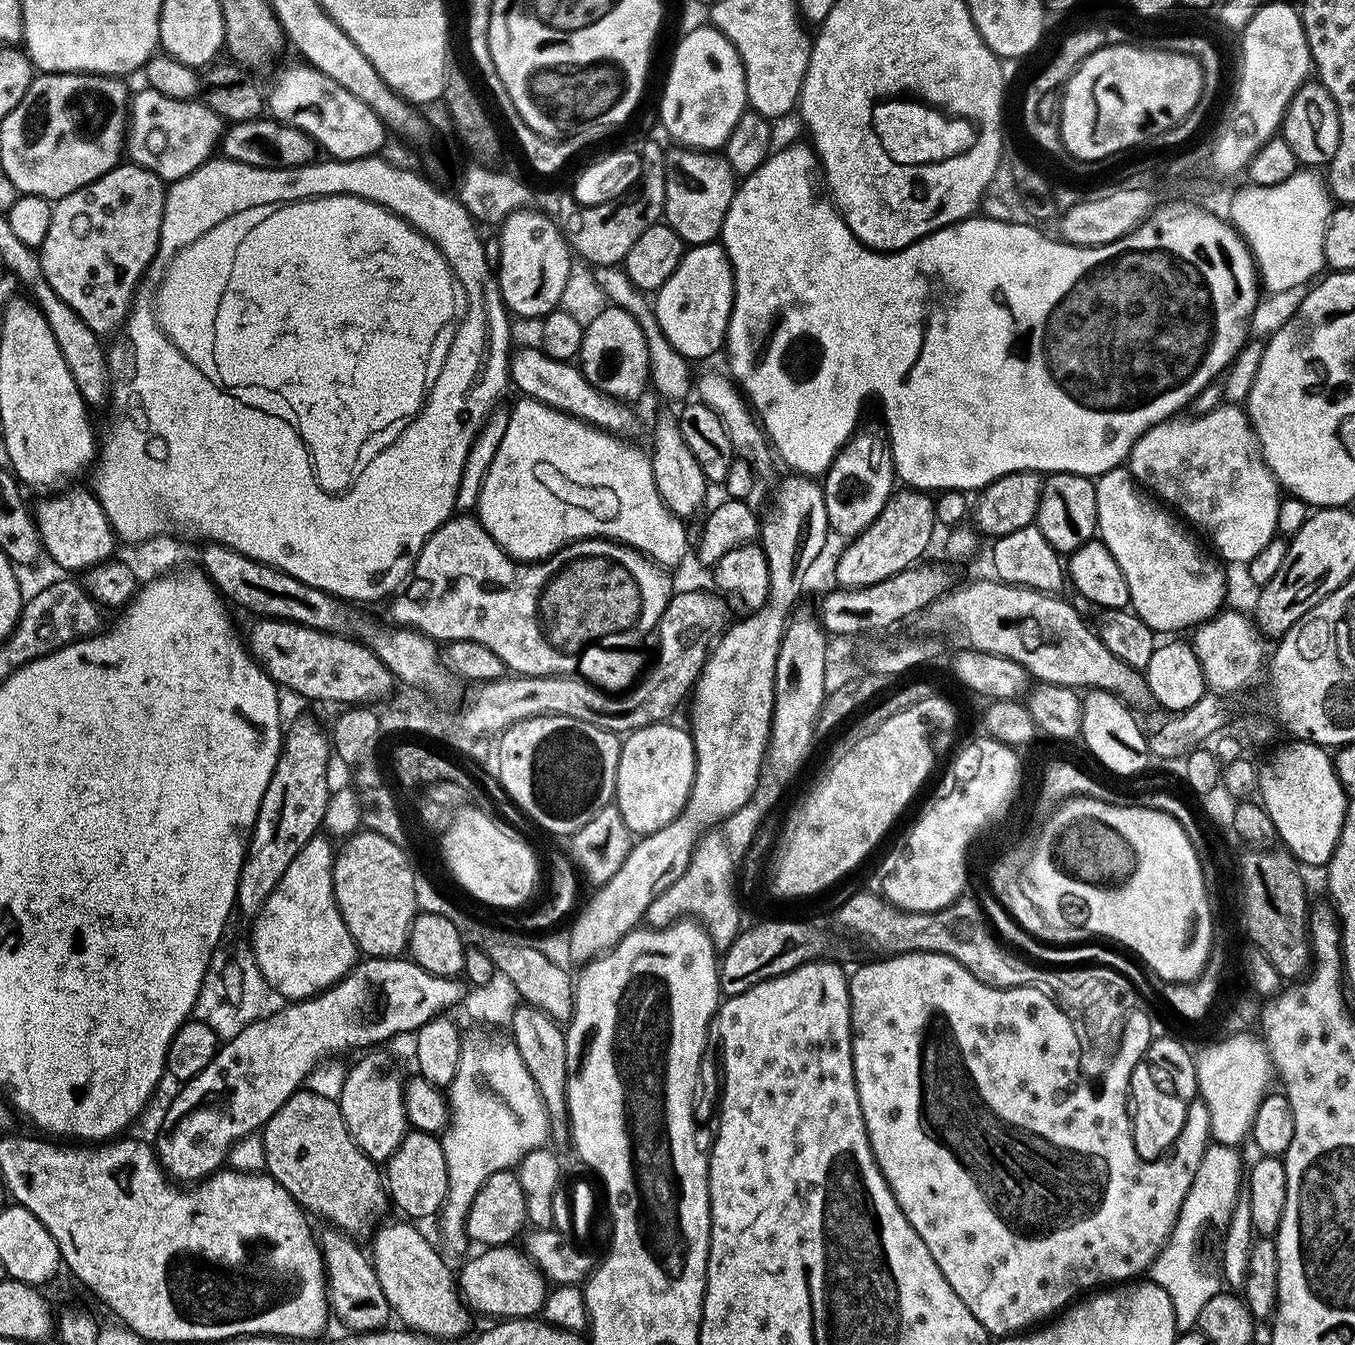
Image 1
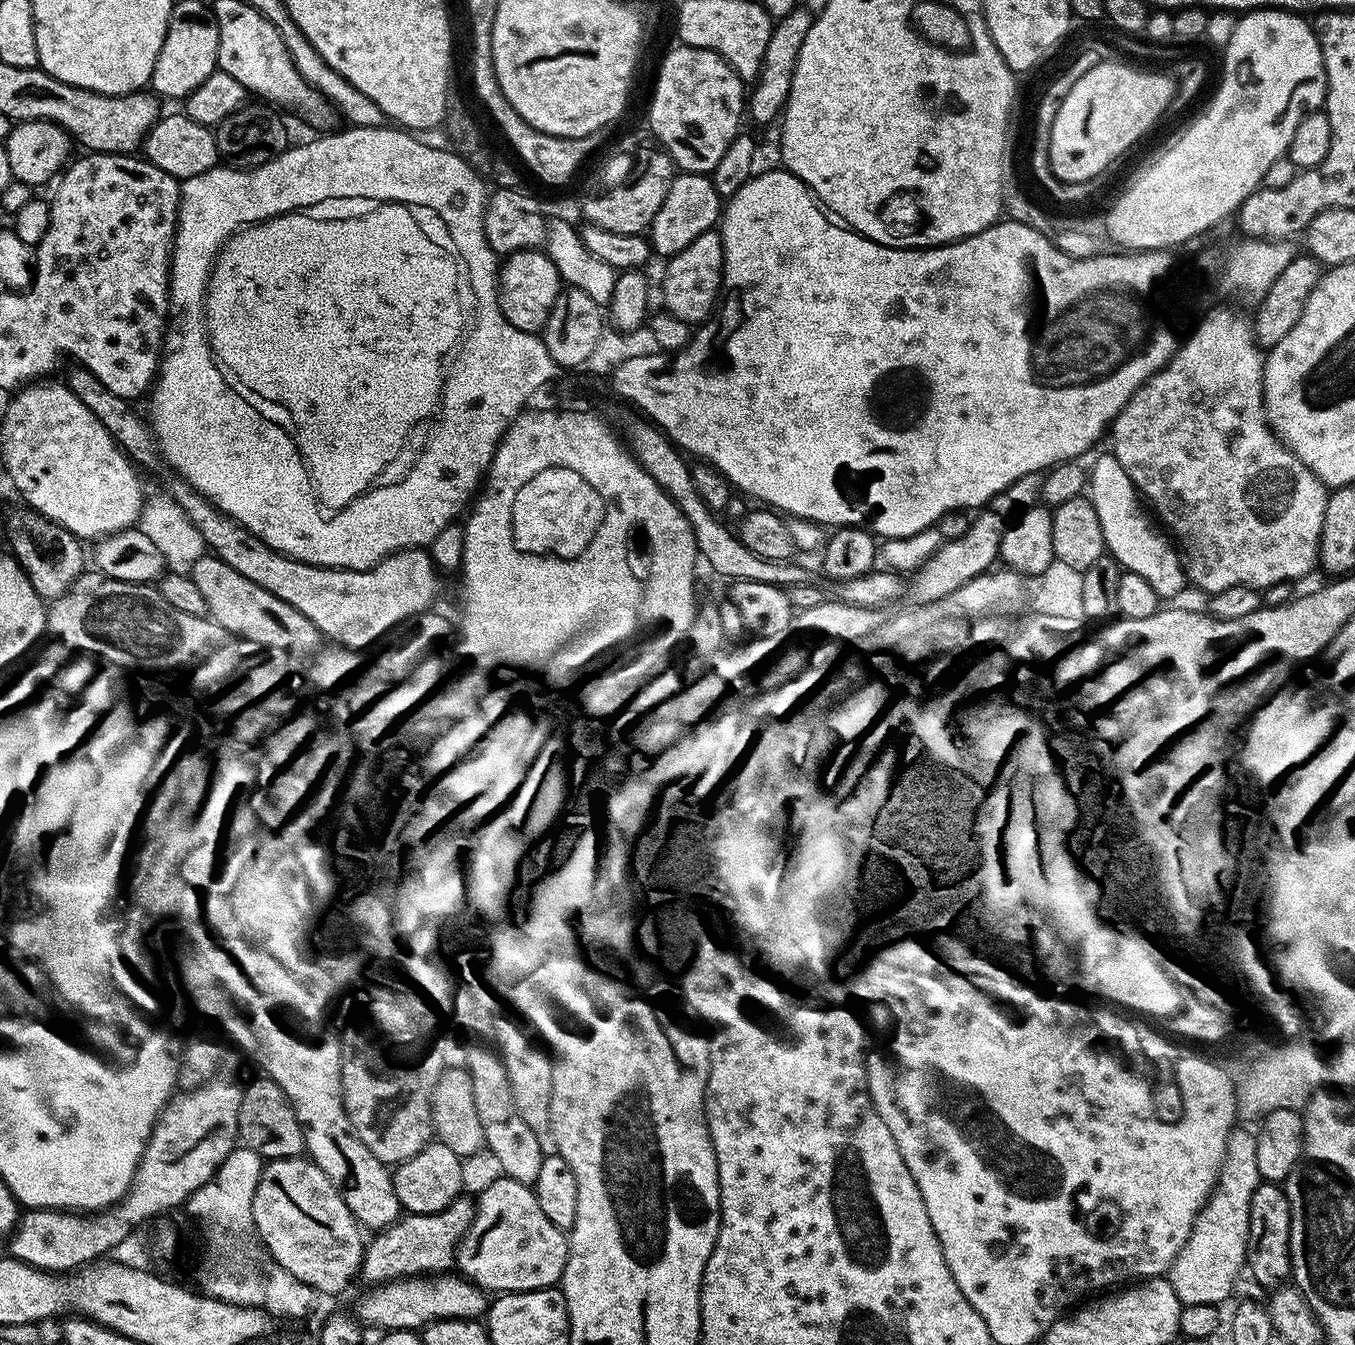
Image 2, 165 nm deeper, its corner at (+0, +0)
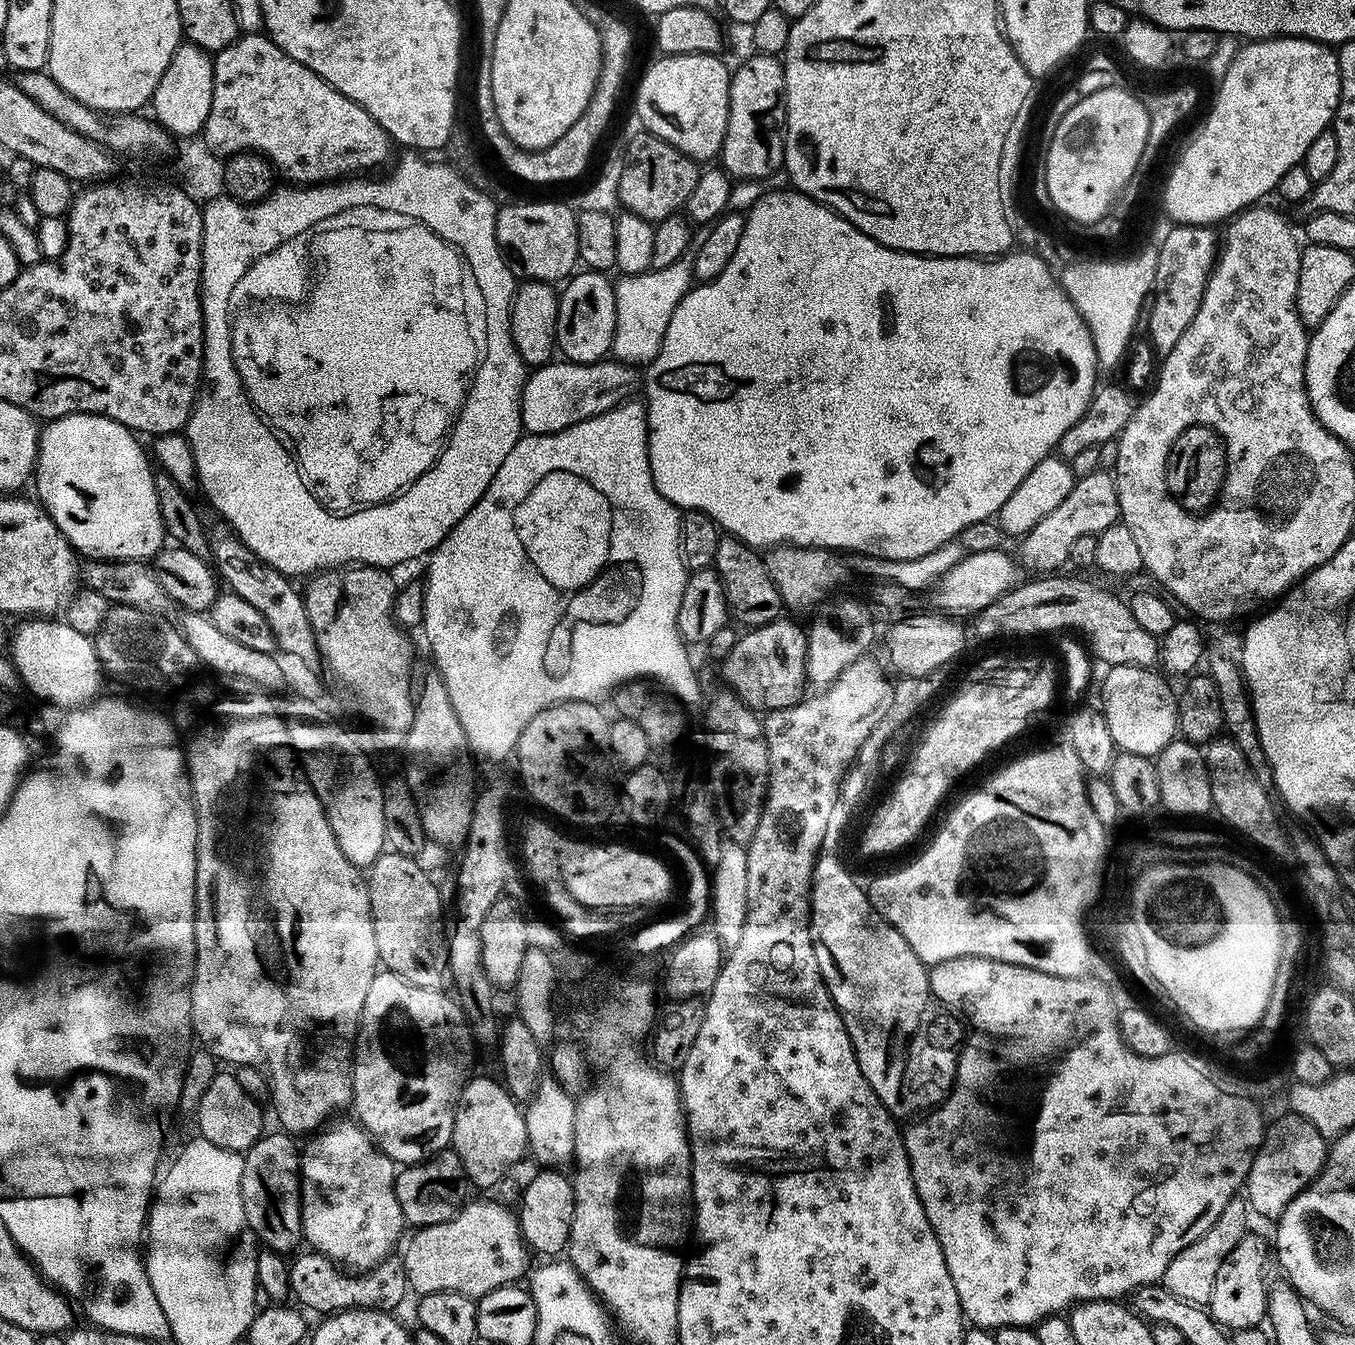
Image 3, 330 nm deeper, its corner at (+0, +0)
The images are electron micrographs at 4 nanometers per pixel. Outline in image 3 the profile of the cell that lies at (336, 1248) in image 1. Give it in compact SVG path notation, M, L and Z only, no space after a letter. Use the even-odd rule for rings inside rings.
M275 1130L276 1132L269 1131L267 1134L260 1137L258 1142L254 1142L254 1146L250 1146L248 1151L243 1153L244 1165L242 1166L242 1198L243 1206L246 1210L246 1222L248 1227L252 1229L253 1236L256 1237L257 1241L265 1249L272 1249L274 1252L279 1252L281 1254L289 1254L288 1252L295 1253L300 1247L299 1244L302 1244L302 1233L303 1233L303 1218L301 1216L301 1177L298 1173L301 1171L301 1153L296 1152L296 1144L291 1135L283 1130Z

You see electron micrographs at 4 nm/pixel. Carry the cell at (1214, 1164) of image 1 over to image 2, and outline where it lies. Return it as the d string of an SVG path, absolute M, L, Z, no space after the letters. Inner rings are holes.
M1233 1131L1228 1140L1226 1158L1222 1164L1220 1178L1216 1188L1212 1191L1204 1207L1196 1216L1192 1224L1190 1238L1182 1246L1170 1269L1172 1288L1178 1294L1181 1305L1208 1304L1220 1306L1224 1299L1232 1292L1236 1279L1246 1268L1248 1258L1248 1235L1250 1234L1250 1198L1254 1198L1254 1190L1262 1183L1258 1174L1258 1142L1253 1133Z

